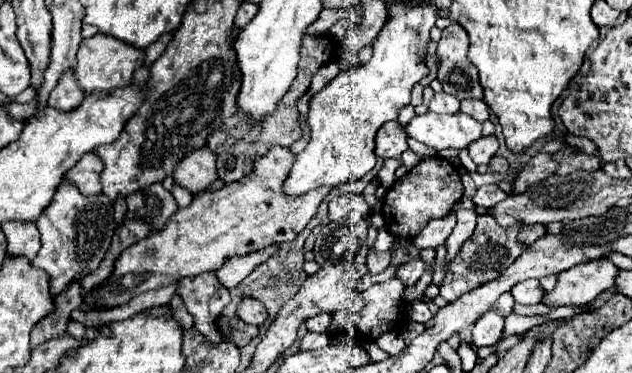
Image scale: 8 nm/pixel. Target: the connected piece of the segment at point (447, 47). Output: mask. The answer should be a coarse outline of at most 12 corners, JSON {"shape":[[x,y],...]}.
{"shape":[[452,22],[438,42],[446,94],[482,98],[466,30]]}

